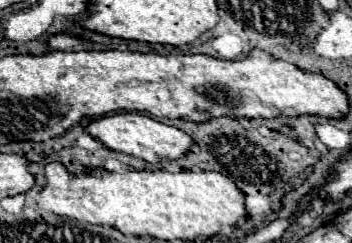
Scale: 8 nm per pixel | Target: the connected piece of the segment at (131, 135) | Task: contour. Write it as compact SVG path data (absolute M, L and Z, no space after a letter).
M121 112L121 114L97 118L87 126L87 132L93 138L101 140L107 148L117 150L117 152L125 152L129 156L141 158L141 160L151 162L151 164L155 164L155 160L183 158L189 152L189 148L193 146L193 138L189 134L185 134L183 130L179 130L175 126L161 124L145 114L131 114L131 112Z

